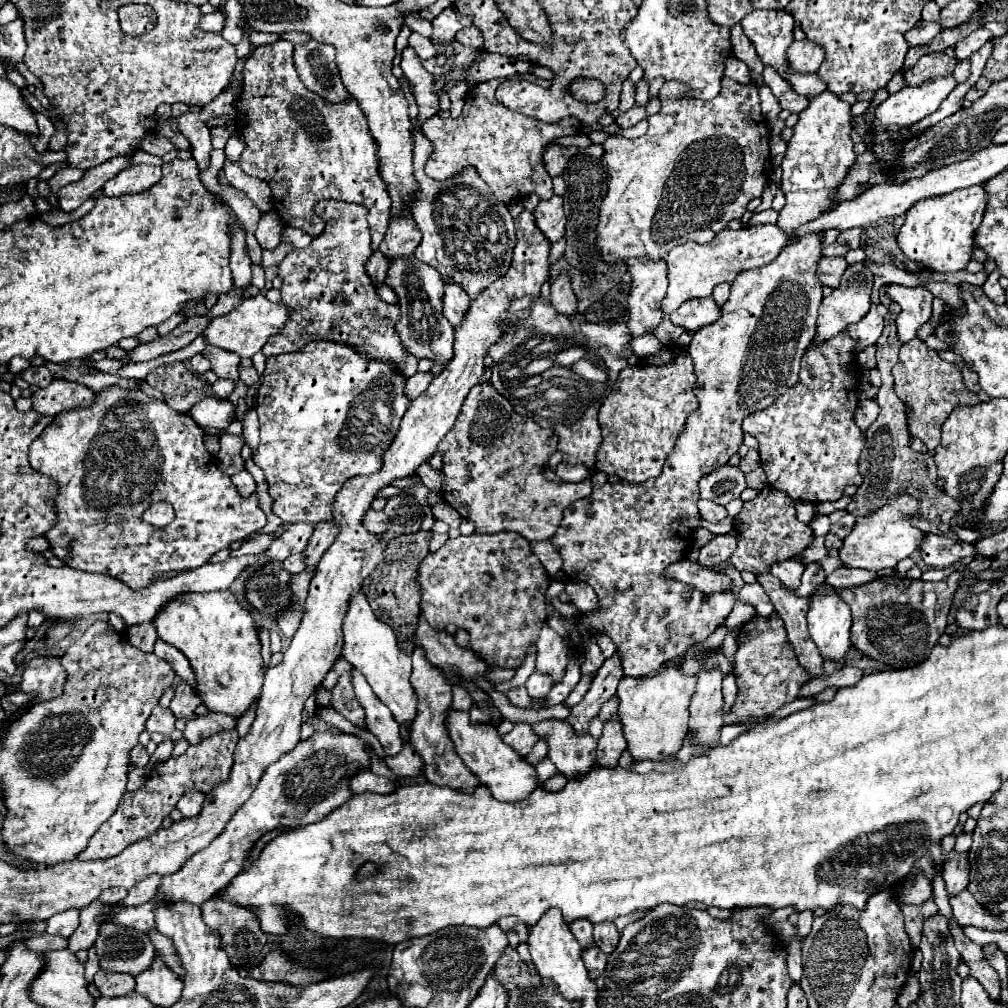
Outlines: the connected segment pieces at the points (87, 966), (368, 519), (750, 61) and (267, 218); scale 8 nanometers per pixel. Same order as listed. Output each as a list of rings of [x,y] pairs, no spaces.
[[[91,947],[88,950],[88,959],[84,964],[84,976],[88,983],[92,983],[94,975],[97,973],[99,967],[99,957],[94,949]]]
[[[368,511],[368,515],[364,517],[364,527],[370,531],[370,533],[386,533],[388,531],[388,517],[384,515],[384,511]]]
[[[736,25],[732,27],[732,35],[730,35],[730,43],[732,43],[732,51],[734,51],[734,57],[738,57],[740,61],[744,61],[750,69],[750,79],[756,87],[762,87],[764,81],[762,81],[762,71],[764,71],[764,65],[760,63],[760,57],[756,55],[752,43],[748,41],[748,37],[742,33],[742,27]]]
[[[264,213],[260,219],[260,227],[256,229],[256,239],[262,245],[262,249],[274,249],[280,243],[282,233],[282,221],[276,213]]]

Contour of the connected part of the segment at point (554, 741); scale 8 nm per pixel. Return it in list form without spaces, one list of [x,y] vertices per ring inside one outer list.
[[[550,719],[532,725],[538,737],[548,739],[548,759],[568,779],[578,779],[594,769],[596,741],[590,735],[572,735],[565,720]]]

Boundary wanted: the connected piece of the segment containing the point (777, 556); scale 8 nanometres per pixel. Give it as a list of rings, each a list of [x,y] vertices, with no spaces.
[[[764,487],[752,501],[746,501],[742,511],[734,519],[734,529],[738,531],[738,547],[730,557],[730,563],[738,571],[750,571],[754,575],[770,571],[778,561],[792,559],[800,555],[812,543],[812,529],[796,519],[794,499],[784,491]]]

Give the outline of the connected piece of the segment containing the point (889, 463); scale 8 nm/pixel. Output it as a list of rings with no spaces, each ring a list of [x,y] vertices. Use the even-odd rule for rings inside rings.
[[[880,289],[880,297],[882,303],[888,307],[888,319],[885,319],[884,331],[882,337],[876,343],[876,361],[878,361],[878,371],[882,375],[882,387],[878,391],[876,403],[880,405],[880,415],[876,419],[874,425],[870,425],[870,429],[866,431],[866,449],[860,455],[860,475],[862,475],[862,483],[856,491],[856,495],[852,497],[850,505],[848,505],[848,513],[854,517],[866,517],[874,511],[878,511],[880,507],[884,507],[892,497],[900,495],[900,491],[908,493],[910,497],[918,499],[920,503],[920,513],[912,519],[914,527],[926,531],[926,533],[936,533],[936,535],[952,535],[950,533],[950,521],[952,517],[956,517],[956,513],[960,511],[960,501],[946,497],[938,487],[936,487],[936,465],[932,461],[932,457],[928,453],[918,453],[914,449],[910,449],[910,435],[906,431],[906,407],[904,403],[900,403],[900,399],[896,399],[896,393],[892,393],[892,367],[898,361],[898,351],[902,347],[898,335],[896,335],[896,315],[900,313],[900,307],[890,303],[890,299],[884,295],[884,289]]]

